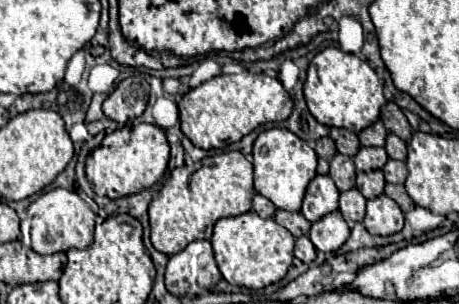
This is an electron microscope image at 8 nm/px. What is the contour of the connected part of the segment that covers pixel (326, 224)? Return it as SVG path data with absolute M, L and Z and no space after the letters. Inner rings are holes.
M331 212L311 226L309 238L317 250L335 252L347 242L349 226L341 218L341 212Z

